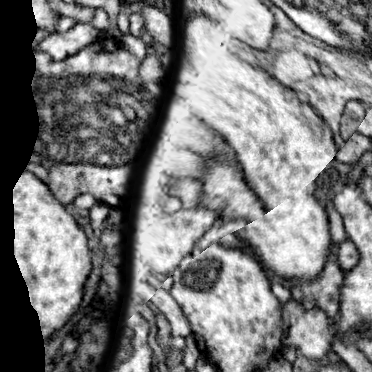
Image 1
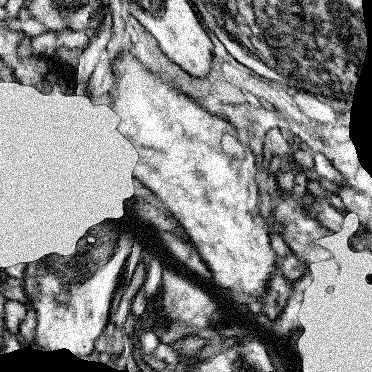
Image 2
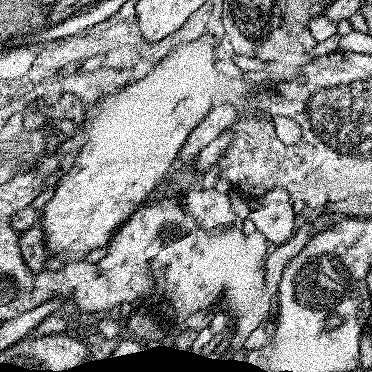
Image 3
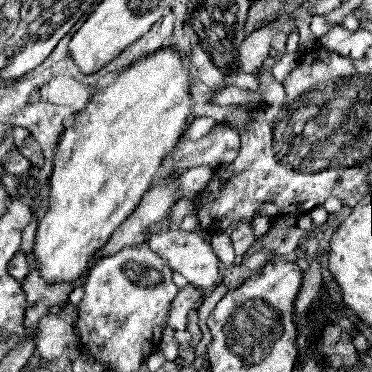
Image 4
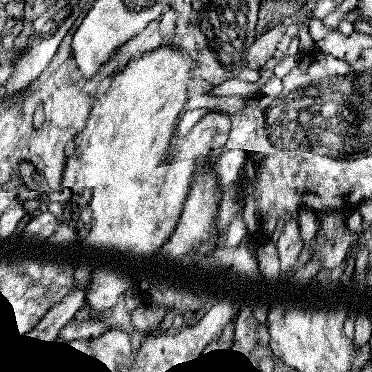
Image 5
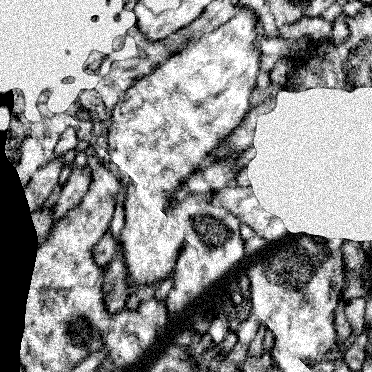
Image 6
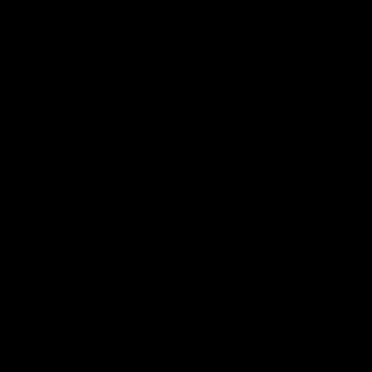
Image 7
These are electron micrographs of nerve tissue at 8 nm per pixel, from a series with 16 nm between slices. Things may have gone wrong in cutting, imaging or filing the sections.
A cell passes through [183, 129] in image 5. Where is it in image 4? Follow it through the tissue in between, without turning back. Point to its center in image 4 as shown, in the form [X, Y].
[202, 126]

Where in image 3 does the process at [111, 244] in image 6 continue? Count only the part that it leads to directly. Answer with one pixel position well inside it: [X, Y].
[26, 217]

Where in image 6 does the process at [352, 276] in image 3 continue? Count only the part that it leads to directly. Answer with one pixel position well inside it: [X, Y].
[296, 265]

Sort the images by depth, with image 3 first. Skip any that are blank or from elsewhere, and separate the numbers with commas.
3, 2, 6, 1, 4, 5

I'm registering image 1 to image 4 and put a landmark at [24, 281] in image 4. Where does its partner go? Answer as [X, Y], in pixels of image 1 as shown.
[340, 272]

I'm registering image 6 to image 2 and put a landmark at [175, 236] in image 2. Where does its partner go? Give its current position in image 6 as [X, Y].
[187, 196]

